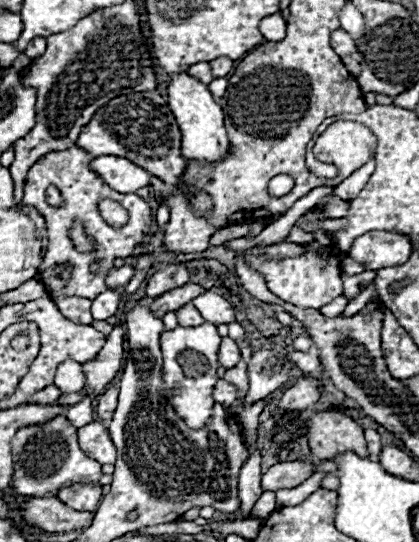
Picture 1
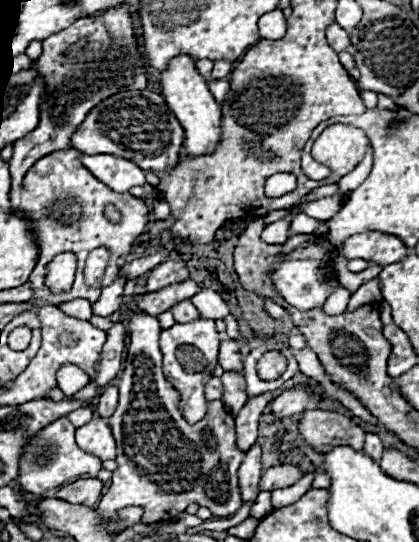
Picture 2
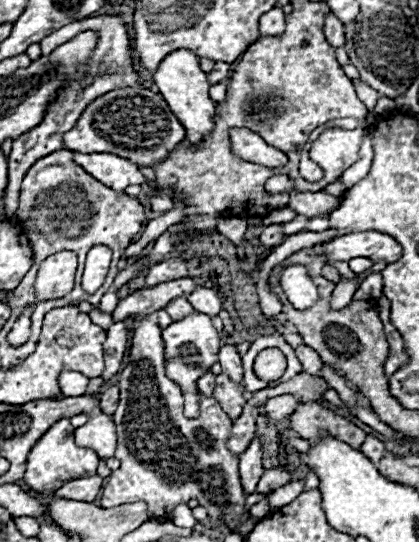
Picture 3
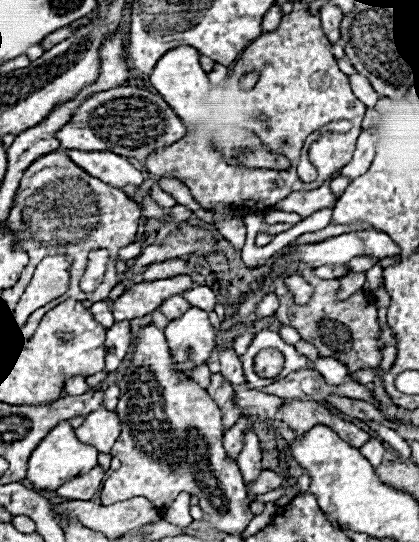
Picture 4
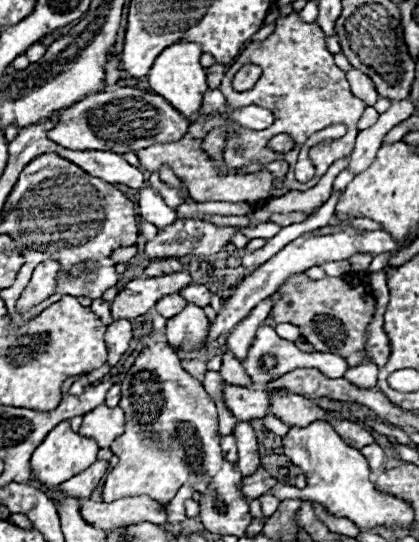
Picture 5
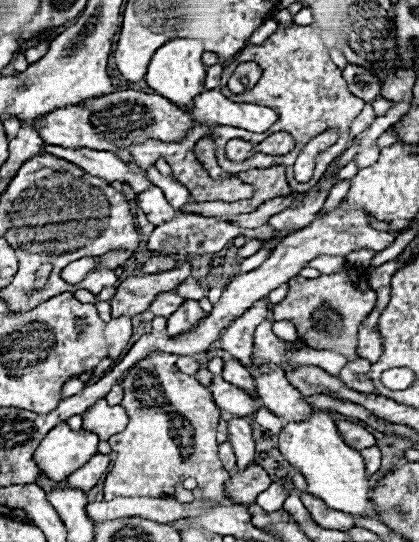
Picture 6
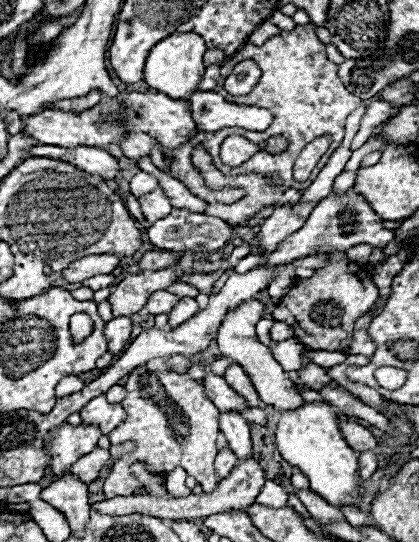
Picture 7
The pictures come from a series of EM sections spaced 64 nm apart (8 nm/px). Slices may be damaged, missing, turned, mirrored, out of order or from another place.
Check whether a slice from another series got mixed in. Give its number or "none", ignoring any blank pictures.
none

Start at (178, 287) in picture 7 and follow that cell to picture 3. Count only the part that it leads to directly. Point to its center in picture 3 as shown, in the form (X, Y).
(205, 300)

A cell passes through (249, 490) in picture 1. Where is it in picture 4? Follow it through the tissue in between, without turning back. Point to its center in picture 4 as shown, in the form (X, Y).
(250, 459)

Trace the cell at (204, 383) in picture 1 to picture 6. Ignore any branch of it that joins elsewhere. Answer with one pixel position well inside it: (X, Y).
(186, 317)

